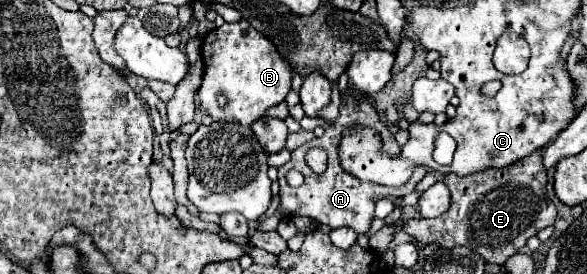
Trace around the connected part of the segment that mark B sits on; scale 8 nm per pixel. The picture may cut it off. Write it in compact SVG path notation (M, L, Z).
M244 19L238 23L224 23L210 31L204 37L202 59L204 81L198 101L200 109L214 119L234 119L242 125L252 125L268 107L282 103L290 91L290 63L278 53L270 39L258 33Z

